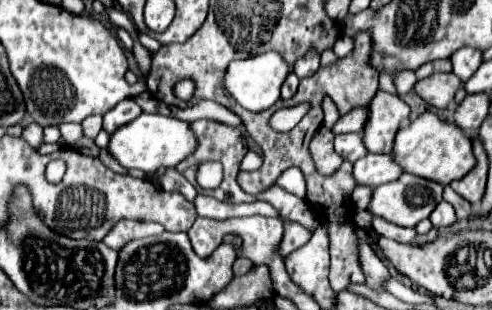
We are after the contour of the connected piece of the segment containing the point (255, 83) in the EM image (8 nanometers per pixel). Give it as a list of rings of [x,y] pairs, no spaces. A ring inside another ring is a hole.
[[[266,52],[254,58],[246,58],[246,60],[234,60],[230,62],[230,66],[224,72],[224,88],[228,90],[228,94],[246,110],[252,112],[260,112],[270,108],[278,98],[280,98],[280,86],[286,78],[286,74],[290,72],[290,68],[284,64],[284,60],[278,56],[278,52]]]

